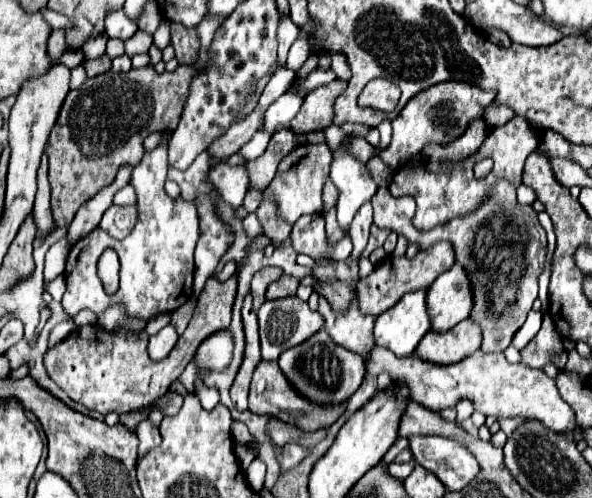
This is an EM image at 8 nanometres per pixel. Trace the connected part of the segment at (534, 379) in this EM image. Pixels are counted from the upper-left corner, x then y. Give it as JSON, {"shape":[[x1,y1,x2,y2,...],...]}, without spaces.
{"shape":[[373,348,367,360,367,374,379,374,387,370,393,380,401,380,409,386,411,398,425,408,443,410,453,408,459,400,471,400,475,410,485,416,495,418,513,418,519,416,523,420,539,420,547,428,555,432,571,432,575,430,575,416,571,408,559,396,553,378,545,376,543,370,535,370,523,364,509,364,503,354,485,354,477,350,465,360,449,366,439,366,421,360,419,356,397,358,387,348]]}

